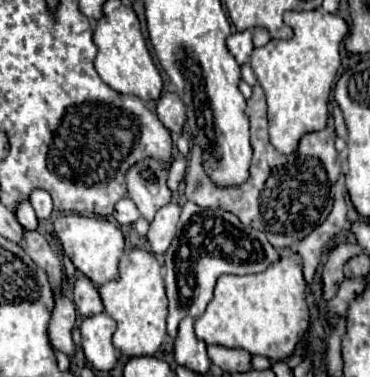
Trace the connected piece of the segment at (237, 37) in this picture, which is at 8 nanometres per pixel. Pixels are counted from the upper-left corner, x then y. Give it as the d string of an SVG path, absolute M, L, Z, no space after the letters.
M246 30L246 32L234 32L226 40L226 46L228 46L230 54L236 58L236 62L240 66L248 64L250 62L250 54L254 50L254 46L252 46L252 32L250 30Z

